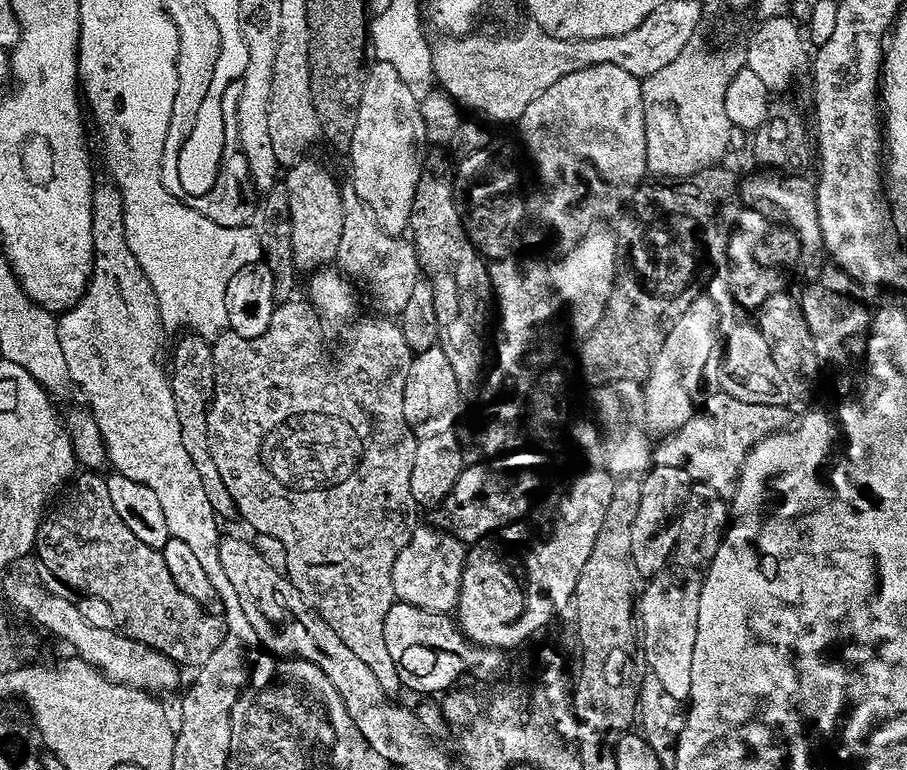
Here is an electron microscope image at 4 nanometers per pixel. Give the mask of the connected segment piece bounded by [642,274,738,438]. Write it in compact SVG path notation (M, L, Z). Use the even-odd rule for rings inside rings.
M716 274L704 286L698 298L686 306L686 314L670 326L654 366L650 366L648 379L643 381L644 414L642 424L649 433L663 438L677 432L705 403L704 387L716 390L720 387L720 367L724 361L724 342L728 332L737 323L738 305L732 297L732 287L727 275Z

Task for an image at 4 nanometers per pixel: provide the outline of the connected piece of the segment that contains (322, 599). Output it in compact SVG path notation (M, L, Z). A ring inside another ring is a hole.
M299 298L287 300L284 304L276 304L273 314L270 317L269 328L264 334L259 334L256 338L244 338L231 330L224 330L215 337L214 343L211 345L213 352L214 364L214 382L213 394L211 399L207 401L206 423L208 427L208 448L212 455L214 465L218 468L218 474L221 475L221 481L225 484L225 489L229 491L230 498L234 500L234 506L238 516L241 516L250 527L256 532L261 532L264 536L273 536L274 539L280 540L280 548L284 551L284 564L282 563L283 571L286 573L292 585L302 594L302 598L322 617L326 622L326 626L330 626L330 630L334 630L334 634L338 634L338 638L342 638L342 642L346 642L346 646L350 646L350 650L354 650L354 654L358 654L358 658L362 658L362 662L366 662L366 666L370 666L370 670L374 673L374 679L377 680L378 686L382 686L382 690L390 698L395 697L396 691L401 691L402 685L398 678L398 666L394 666L394 658L390 658L390 650L386 650L386 634L384 633L384 623L386 622L386 614L392 609L393 604L397 603L396 595L394 594L394 582L392 581L392 567L394 566L394 558L398 558L398 550L402 550L402 546L406 546L410 524L404 521L404 515L411 508L414 508L414 501L410 490L411 467L414 461L415 446L418 441L417 434L414 431L413 425L406 422L404 411L402 410L402 394L404 393L404 374L410 370L410 362L414 355L412 348L406 342L406 338L402 338L402 330L399 323L392 318L380 318L382 320L368 320L365 324L360 324L344 342L331 352L324 345L324 324L321 313L317 312L312 307L311 303L302 301Z

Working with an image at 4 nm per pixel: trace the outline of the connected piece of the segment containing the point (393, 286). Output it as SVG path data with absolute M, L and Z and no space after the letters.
M347 186L340 189L343 198L342 232L335 267L347 277L360 278L368 285L375 286L376 304L388 316L399 315L420 284L421 270L417 254L411 241L404 236L390 235L375 222L367 205Z

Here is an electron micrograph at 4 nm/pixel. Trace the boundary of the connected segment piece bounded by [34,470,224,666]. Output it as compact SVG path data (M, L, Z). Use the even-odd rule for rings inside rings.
M84 470L73 475L63 485L62 491L40 520L34 556L44 563L45 570L54 579L61 580L66 587L81 588L79 591L83 595L102 598L113 615L113 625L125 636L156 648L171 658L177 666L204 664L214 654L214 650L222 646L223 619L198 606L194 598L182 594L182 590L174 586L174 578L170 578L170 570L166 570L163 551L146 546L146 542L137 538L126 527L126 522L118 518L114 511L114 502L110 502L110 490L106 490L106 479L103 475L99 476L100 474L96 470Z

